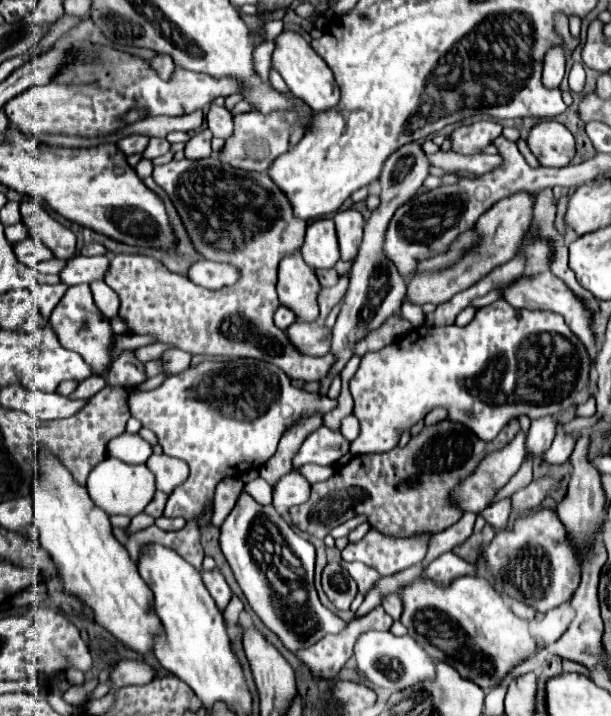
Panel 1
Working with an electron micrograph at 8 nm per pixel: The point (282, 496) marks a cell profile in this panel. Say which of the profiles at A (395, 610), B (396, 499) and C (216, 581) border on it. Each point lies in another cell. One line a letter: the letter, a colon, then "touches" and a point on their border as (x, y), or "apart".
A: apart
B: touches (303, 502)
C: apart

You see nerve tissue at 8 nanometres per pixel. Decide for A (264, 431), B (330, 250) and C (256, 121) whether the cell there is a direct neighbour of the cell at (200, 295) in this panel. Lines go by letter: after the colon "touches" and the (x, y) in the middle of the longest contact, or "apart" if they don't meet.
A: touches (255, 359)
B: touches (304, 236)
C: touches (238, 168)

